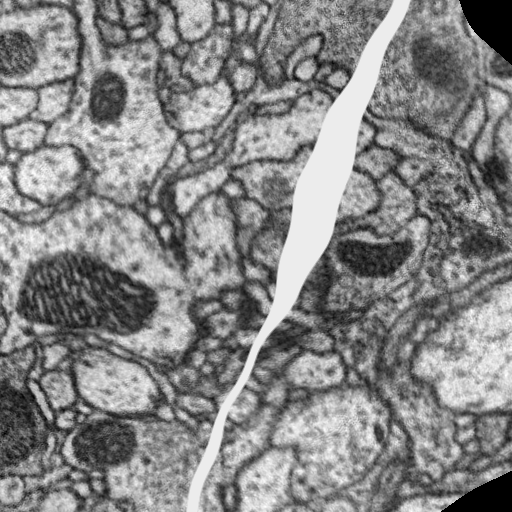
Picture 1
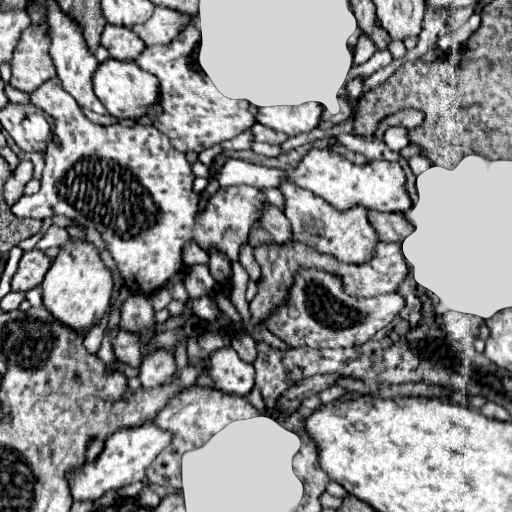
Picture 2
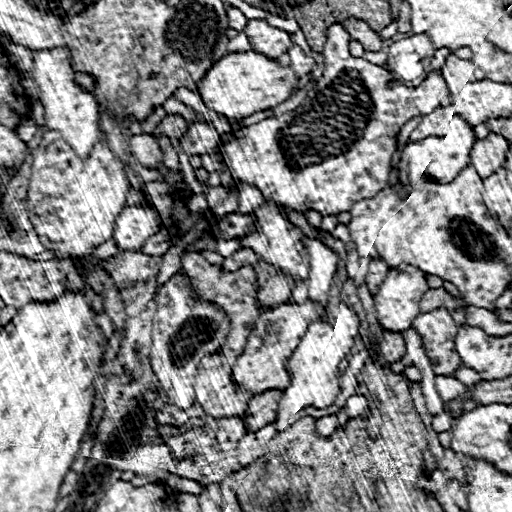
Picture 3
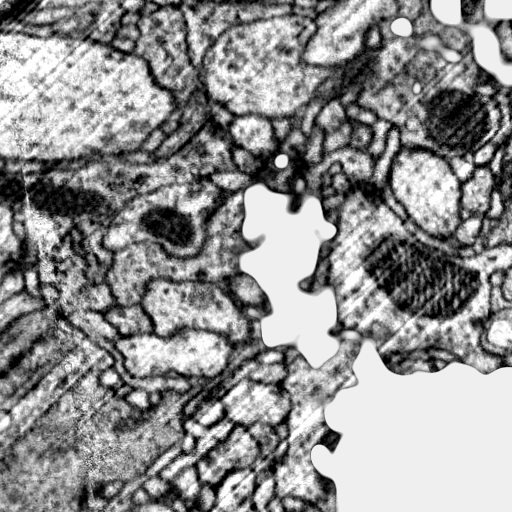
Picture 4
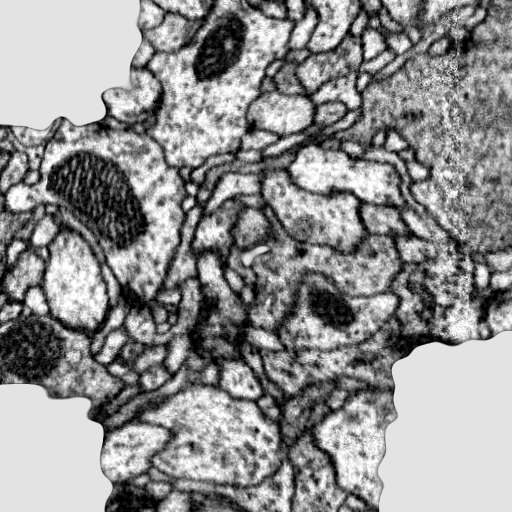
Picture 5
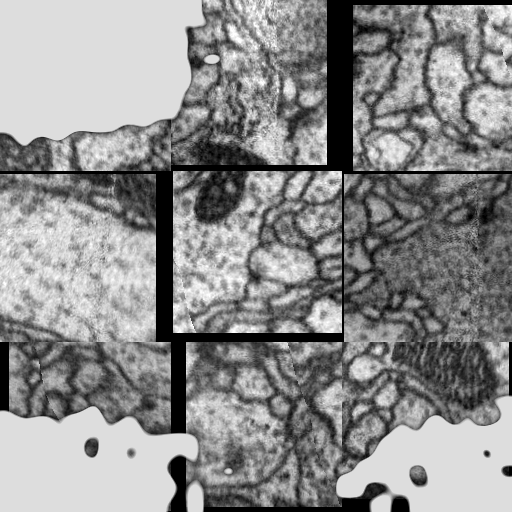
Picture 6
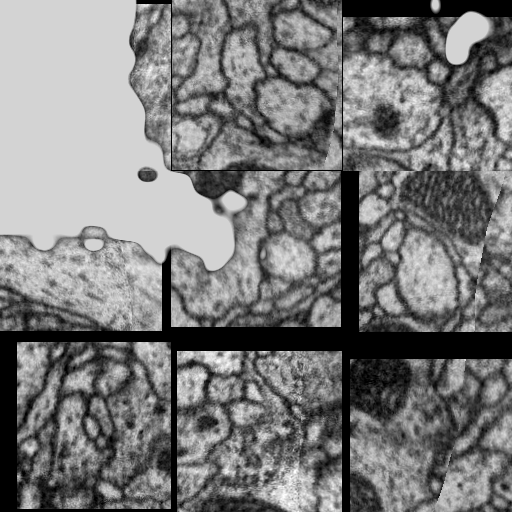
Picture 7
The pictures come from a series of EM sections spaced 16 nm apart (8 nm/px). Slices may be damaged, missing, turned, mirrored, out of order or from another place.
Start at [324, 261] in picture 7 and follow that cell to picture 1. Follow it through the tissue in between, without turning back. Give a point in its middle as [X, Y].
[244, 78]

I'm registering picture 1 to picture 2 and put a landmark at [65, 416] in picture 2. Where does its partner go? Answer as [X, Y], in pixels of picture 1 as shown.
[177, 477]

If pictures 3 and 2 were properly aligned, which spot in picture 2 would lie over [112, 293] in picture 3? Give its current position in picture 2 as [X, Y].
[297, 389]

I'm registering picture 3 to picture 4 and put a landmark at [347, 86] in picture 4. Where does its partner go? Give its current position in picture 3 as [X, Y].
[122, 122]

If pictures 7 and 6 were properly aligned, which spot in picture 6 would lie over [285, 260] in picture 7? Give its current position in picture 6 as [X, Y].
[278, 265]

